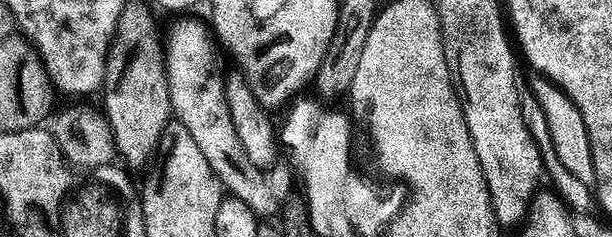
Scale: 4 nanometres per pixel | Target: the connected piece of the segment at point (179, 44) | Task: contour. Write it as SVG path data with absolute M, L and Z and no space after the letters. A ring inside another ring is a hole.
M187 17L178 18L181 20L174 25L169 41L167 37L165 56L169 100L176 122L182 123L187 133L191 133L203 157L207 157L207 165L211 165L222 188L232 198L243 201L243 205L247 205L247 209L251 209L258 217L277 215L277 199L273 196L272 185L265 180L266 172L247 161L247 153L243 153L243 145L239 145L239 133L235 133L235 125L231 125L222 72L213 71L217 55L213 52L210 28L206 24L204 27L197 19L183 18Z

